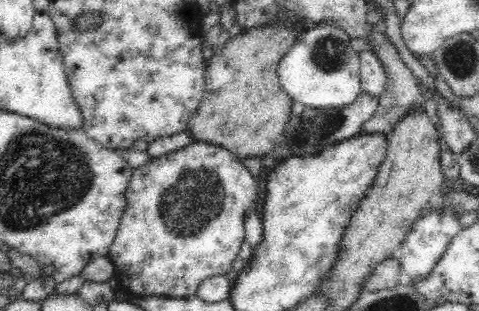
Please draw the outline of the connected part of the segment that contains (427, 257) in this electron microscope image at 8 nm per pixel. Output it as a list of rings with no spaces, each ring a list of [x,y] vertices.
[[[442,210],[432,214],[424,212],[423,215],[420,215],[414,221],[410,233],[406,235],[401,243],[402,258],[399,260],[401,268],[406,271],[411,282],[418,276],[425,276],[434,267],[438,258],[445,252],[452,237],[460,233],[460,224],[456,220],[458,215],[454,214],[452,210]]]

